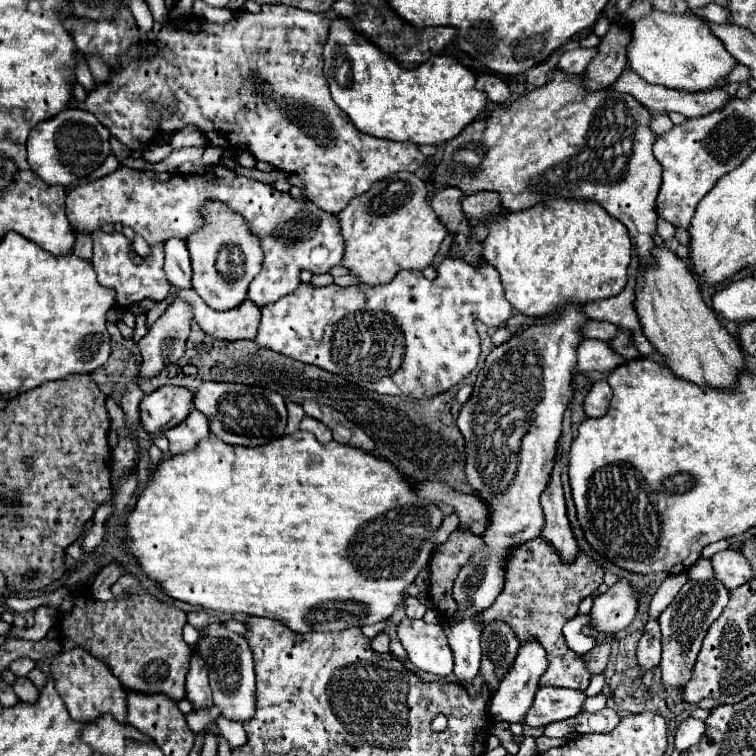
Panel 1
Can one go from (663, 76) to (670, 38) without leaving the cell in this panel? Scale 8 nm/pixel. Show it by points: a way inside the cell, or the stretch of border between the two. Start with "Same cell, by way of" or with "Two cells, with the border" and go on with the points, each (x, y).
Same cell, by way of (671, 58)

